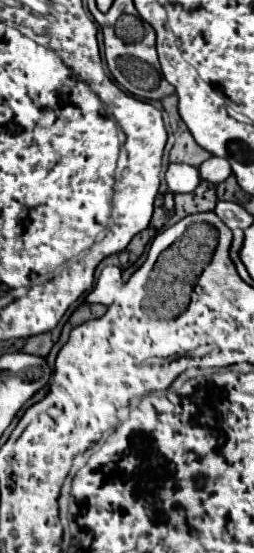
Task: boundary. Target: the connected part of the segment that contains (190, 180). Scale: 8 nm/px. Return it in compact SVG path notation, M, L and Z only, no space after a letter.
M171 163L166 172L166 180L172 192L190 192L198 186L198 170L187 164Z

